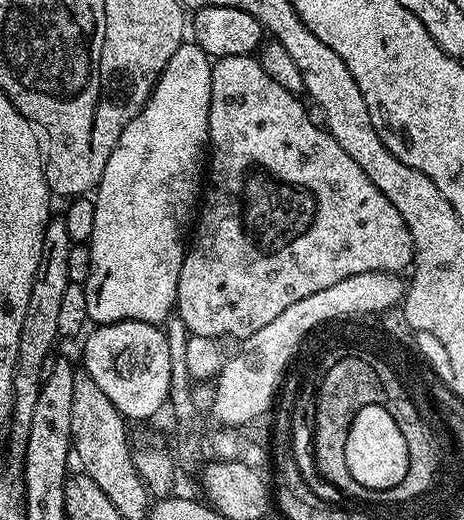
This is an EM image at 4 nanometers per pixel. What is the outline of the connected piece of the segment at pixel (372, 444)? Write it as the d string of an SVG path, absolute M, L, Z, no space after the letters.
M383 404L365 406L353 418L353 426L349 426L349 443L345 445L345 458L349 461L349 471L357 482L369 488L387 488L397 486L401 478L405 478L409 466L409 450L405 446L405 438L401 430L397 430L393 414Z

